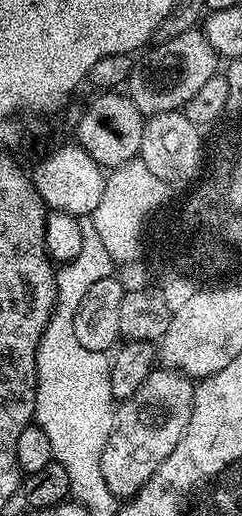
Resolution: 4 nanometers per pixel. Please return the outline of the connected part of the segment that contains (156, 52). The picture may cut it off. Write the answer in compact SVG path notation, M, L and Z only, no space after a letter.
M198 30L176 34L168 38L168 42L155 43L153 47L147 47L137 57L139 60L135 59L131 63L124 85L125 95L130 97L136 110L140 110L146 118L185 109L188 98L192 98L192 94L196 94L196 90L200 90L208 78L216 75L220 63L218 53L212 50L206 37Z

